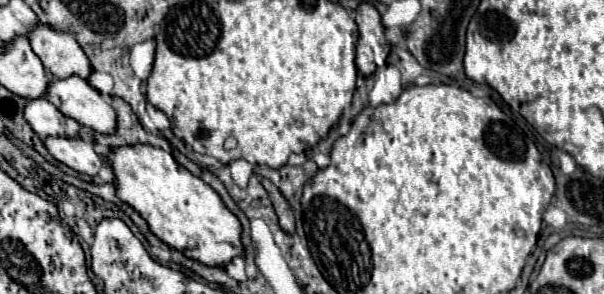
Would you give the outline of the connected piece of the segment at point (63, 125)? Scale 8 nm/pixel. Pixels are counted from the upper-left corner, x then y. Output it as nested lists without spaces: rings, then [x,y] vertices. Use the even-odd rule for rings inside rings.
[[[32,99],[24,107],[24,117],[38,137],[46,135],[70,135],[80,137],[82,125],[66,115],[62,115],[48,99]]]

